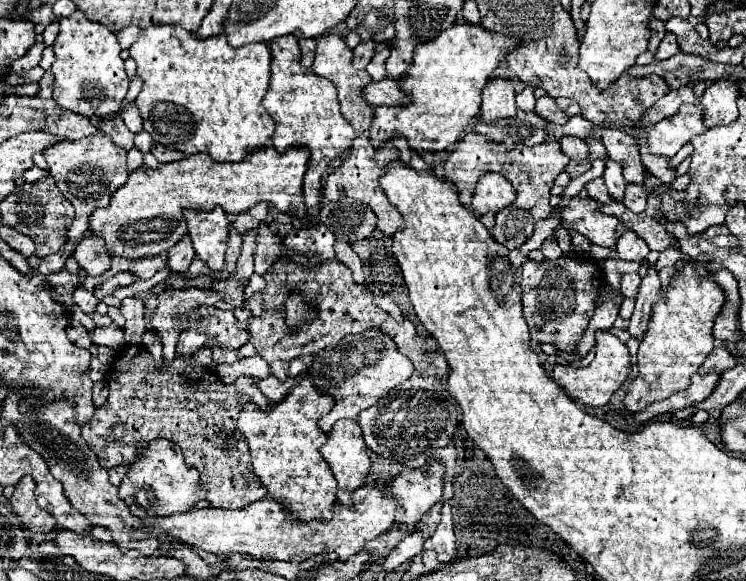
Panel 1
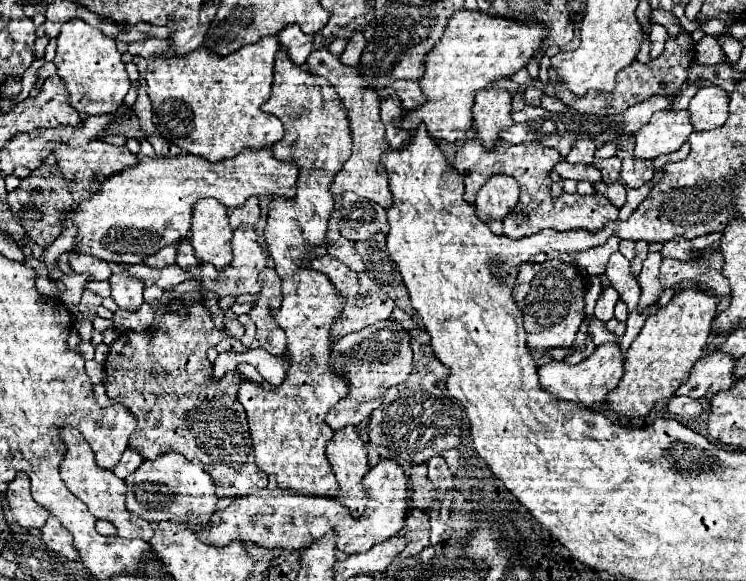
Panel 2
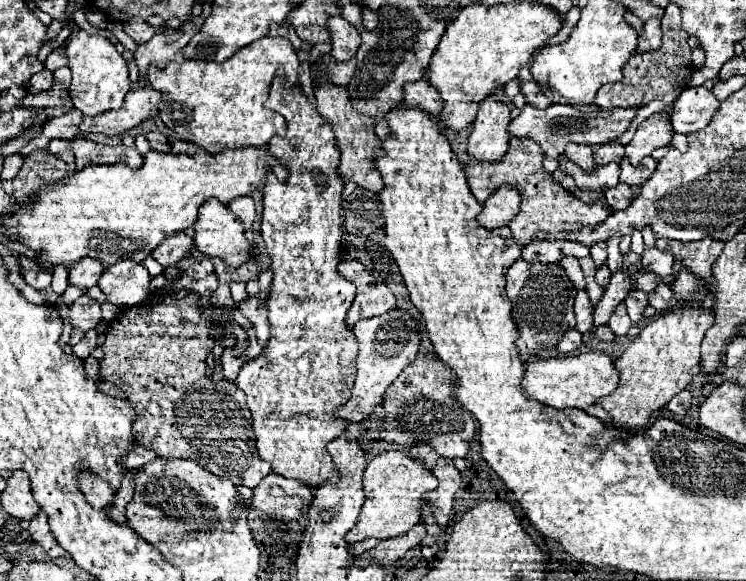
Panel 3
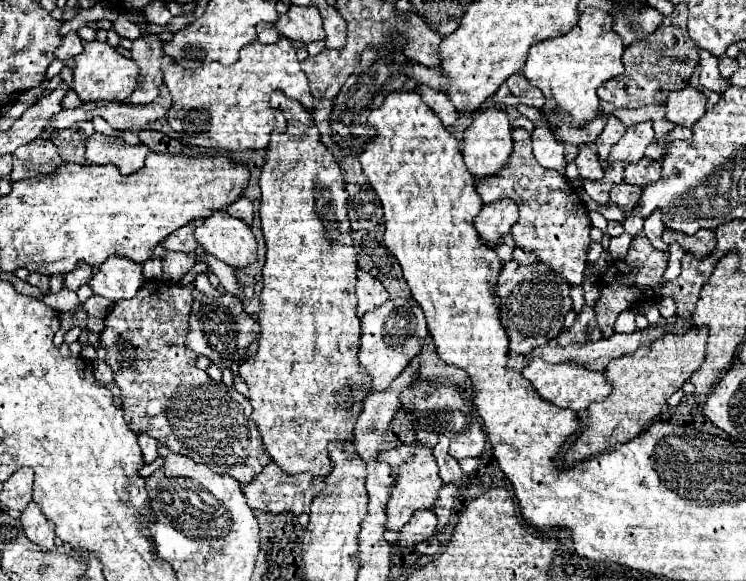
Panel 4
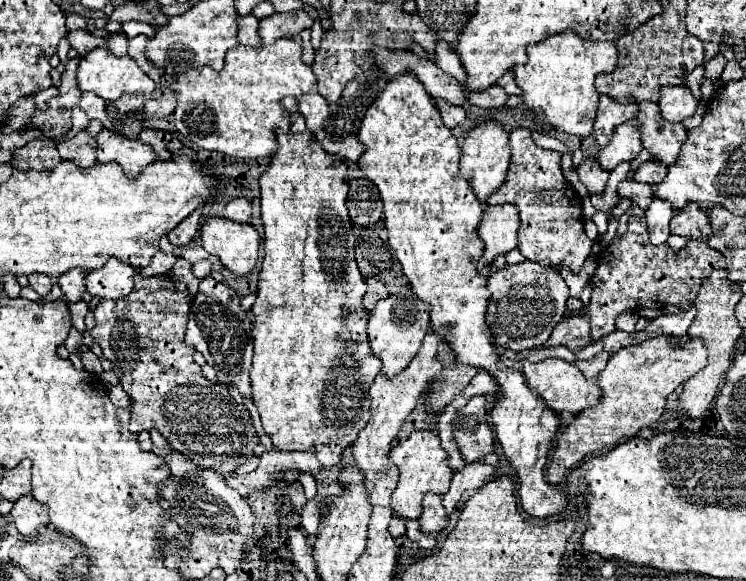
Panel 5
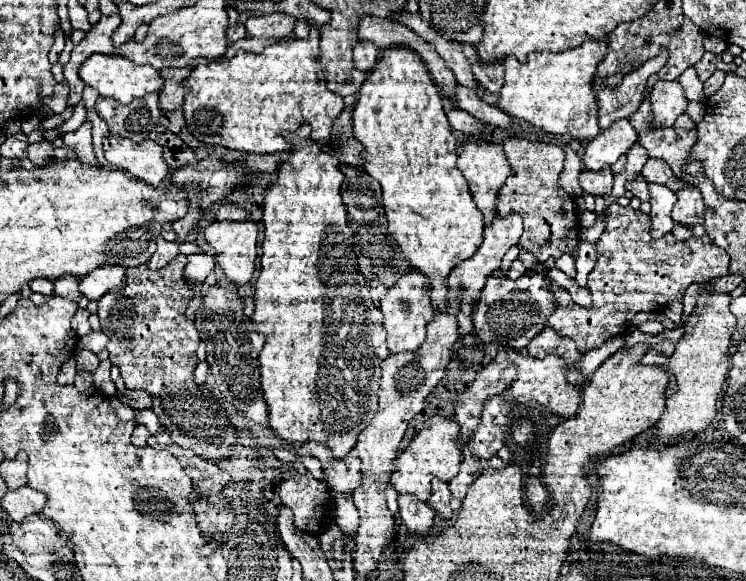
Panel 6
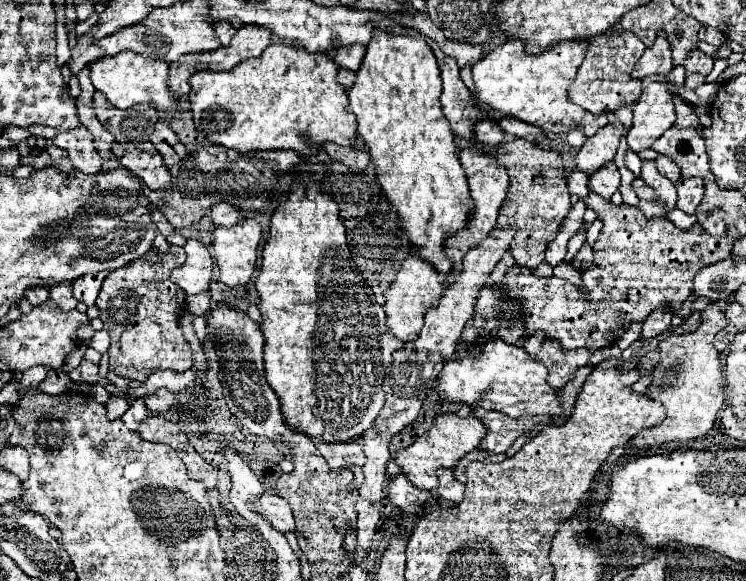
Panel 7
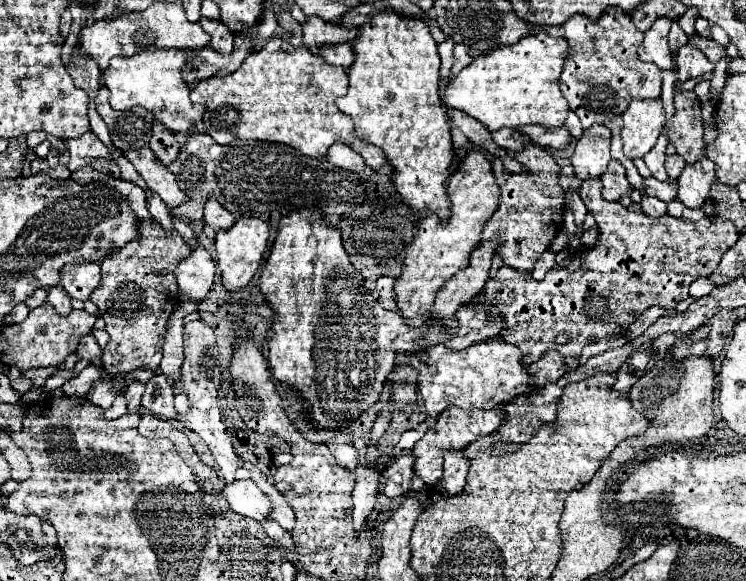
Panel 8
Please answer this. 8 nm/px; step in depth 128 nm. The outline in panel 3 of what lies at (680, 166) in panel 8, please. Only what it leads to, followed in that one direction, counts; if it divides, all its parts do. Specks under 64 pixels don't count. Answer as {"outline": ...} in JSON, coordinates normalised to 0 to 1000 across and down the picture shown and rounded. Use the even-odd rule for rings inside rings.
{"outline":[[[863,272],[855,286],[847,286],[842,275],[831,279],[834,299],[831,299],[831,313],[847,320],[847,324],[858,324],[866,310],[874,306],[874,299],[879,296],[879,279],[877,272]]]}

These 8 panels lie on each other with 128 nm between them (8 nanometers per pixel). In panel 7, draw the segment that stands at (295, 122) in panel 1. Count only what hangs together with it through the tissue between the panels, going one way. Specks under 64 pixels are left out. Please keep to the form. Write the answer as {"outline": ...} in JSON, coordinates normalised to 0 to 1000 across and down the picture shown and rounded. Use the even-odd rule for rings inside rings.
{"outline":[[[432,279],[408,282],[408,289],[402,289],[402,296],[399,296],[402,317],[391,317],[391,330],[386,334],[383,351],[378,351],[367,361],[365,379],[362,379],[362,406],[359,406],[359,417],[354,420],[354,434],[351,434],[351,461],[349,461],[349,475],[343,482],[343,499],[349,506],[349,537],[351,537],[349,565],[357,578],[354,640],[357,640],[357,654],[362,661],[362,668],[367,668],[367,675],[378,695],[378,706],[386,706],[386,726],[408,726],[408,747],[416,754],[426,754],[432,761],[472,761],[475,754],[485,750],[485,744],[491,737],[496,737],[501,730],[509,702],[515,699],[515,675],[512,675],[515,640],[525,623],[525,606],[536,602],[542,592],[536,585],[531,585],[528,575],[517,565],[517,540],[515,540],[512,527],[504,516],[499,516],[499,503],[496,503],[496,489],[493,489],[496,482],[491,482],[485,475],[485,468],[480,465],[480,458],[469,437],[464,389],[456,375],[456,358],[450,358],[450,351],[448,351],[448,344],[442,344],[440,330],[432,330],[432,303],[437,296],[440,296],[440,286]]]}

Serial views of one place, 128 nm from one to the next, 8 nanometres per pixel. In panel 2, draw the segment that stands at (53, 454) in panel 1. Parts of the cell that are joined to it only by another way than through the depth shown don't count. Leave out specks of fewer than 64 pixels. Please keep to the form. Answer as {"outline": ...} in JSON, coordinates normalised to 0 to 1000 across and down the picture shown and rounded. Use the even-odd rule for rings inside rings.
{"outline":[[[83,737],[80,754],[88,768],[88,781],[80,795],[80,816],[83,816],[88,840],[118,871],[118,878],[123,881],[126,892],[150,898],[158,909],[161,926],[188,926],[188,929],[201,933],[204,909],[198,905],[198,898],[182,885],[174,885],[166,874],[166,850],[169,850],[166,826],[150,819],[150,812],[145,812],[129,799],[121,764],[107,750],[107,744],[102,744],[102,737]]]}

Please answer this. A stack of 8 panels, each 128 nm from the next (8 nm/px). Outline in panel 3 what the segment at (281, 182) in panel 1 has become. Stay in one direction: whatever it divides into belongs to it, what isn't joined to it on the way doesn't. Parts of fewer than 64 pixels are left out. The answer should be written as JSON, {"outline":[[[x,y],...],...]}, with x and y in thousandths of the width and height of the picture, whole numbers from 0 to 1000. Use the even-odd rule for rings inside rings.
{"outline":[[[327,255],[327,258],[300,258],[290,269],[268,258],[260,269],[252,265],[214,265],[201,258],[193,272],[193,282],[185,293],[172,289],[169,282],[150,286],[118,286],[110,296],[94,299],[80,317],[59,320],[54,330],[54,344],[43,355],[29,355],[16,372],[3,372],[3,382],[11,399],[24,403],[24,413],[51,434],[48,451],[67,461],[75,454],[97,458],[107,444],[121,441],[134,448],[139,461],[155,454],[158,448],[180,448],[190,451],[204,430],[214,420],[214,413],[247,399],[263,386],[265,358],[279,341],[292,341],[298,351],[308,351],[314,341],[324,334],[338,334],[346,320],[357,313],[357,299],[365,293],[373,310],[386,306],[386,293],[354,255]]]}

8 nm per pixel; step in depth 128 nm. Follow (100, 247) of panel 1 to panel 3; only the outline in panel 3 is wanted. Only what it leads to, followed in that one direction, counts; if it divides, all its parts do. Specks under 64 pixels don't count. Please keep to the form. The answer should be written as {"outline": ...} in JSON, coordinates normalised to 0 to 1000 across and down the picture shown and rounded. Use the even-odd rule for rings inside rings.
{"outline":[[[110,444],[99,458],[94,458],[91,465],[94,465],[94,489],[102,489],[110,496],[123,496],[131,489],[131,478],[137,475],[139,458],[131,448]]]}

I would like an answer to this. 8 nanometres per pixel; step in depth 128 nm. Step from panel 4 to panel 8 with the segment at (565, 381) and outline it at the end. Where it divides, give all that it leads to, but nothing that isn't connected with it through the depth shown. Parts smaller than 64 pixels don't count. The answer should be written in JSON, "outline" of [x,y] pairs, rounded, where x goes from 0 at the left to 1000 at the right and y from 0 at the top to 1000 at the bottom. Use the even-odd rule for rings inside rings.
{"outline":[[[660,582],[660,585],[651,585],[651,589],[643,589],[643,592],[635,592],[625,602],[603,602],[598,599],[595,592],[587,592],[587,596],[576,596],[571,602],[574,609],[574,620],[560,620],[560,613],[555,609],[534,609],[531,613],[531,623],[536,627],[552,627],[563,647],[560,647],[560,675],[563,675],[563,685],[568,688],[571,695],[571,709],[576,719],[584,719],[590,714],[590,709],[595,709],[598,702],[603,699],[614,699],[614,702],[649,702],[649,706],[657,706],[668,695],[684,695],[684,692],[692,692],[692,685],[697,682],[708,682],[713,675],[713,651],[700,623],[700,606],[670,585],[670,582]]]}

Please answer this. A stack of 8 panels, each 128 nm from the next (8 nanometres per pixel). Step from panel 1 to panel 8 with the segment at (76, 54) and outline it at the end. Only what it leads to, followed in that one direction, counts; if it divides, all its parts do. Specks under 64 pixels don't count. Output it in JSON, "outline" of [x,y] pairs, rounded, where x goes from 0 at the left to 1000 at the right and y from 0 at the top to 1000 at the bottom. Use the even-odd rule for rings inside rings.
{"outline":[[[193,86],[180,96],[158,96],[147,107],[147,117],[142,117],[134,127],[134,145],[147,155],[147,179],[155,189],[169,189],[177,182],[190,182],[198,193],[206,196],[212,210],[217,210],[231,227],[249,227],[260,210],[265,210],[273,200],[273,186],[265,179],[257,179],[255,172],[255,151],[244,138],[244,114],[247,114],[247,93],[249,90],[233,90],[233,86]]]}

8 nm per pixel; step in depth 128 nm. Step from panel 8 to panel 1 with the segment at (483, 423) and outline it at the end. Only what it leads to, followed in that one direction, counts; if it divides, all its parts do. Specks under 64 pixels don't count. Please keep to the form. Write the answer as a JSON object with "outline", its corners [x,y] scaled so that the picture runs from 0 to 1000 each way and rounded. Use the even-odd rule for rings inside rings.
{"outline":[[[496,833],[472,847],[472,878],[450,866],[442,898],[399,898],[386,881],[381,881],[378,867],[357,854],[330,874],[322,878],[290,878],[290,874],[268,874],[247,885],[231,885],[223,892],[196,892],[177,898],[177,926],[193,929],[196,916],[204,926],[214,926],[217,919],[228,919],[233,929],[241,929],[255,940],[265,940],[271,947],[287,950],[295,960],[306,960],[308,954],[332,954],[346,964],[381,964],[381,967],[408,967],[416,957],[432,954],[434,947],[448,947],[453,964],[461,967],[472,954],[488,943],[488,933],[507,926],[520,916],[528,902],[531,861],[515,854],[517,836]]]}

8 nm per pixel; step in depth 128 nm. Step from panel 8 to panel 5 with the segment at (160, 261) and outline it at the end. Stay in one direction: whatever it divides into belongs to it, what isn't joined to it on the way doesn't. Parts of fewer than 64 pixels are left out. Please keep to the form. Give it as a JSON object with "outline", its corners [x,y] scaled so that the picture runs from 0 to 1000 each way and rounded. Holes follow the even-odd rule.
{"outline":[[[182,472],[182,492],[177,506],[172,506],[166,516],[137,516],[129,534],[126,534],[126,551],[129,561],[121,568],[121,578],[129,592],[134,592],[137,609],[153,627],[150,640],[158,647],[161,664],[177,688],[174,702],[174,737],[177,744],[190,744],[190,740],[212,740],[228,771],[239,775],[241,781],[255,788],[255,768],[257,768],[257,744],[263,744],[263,757],[273,757],[273,750],[284,750],[284,730],[295,730],[300,744],[295,750],[311,750],[311,757],[303,757],[303,775],[298,775],[290,788],[287,799],[279,806],[295,812],[298,819],[311,816],[324,795],[335,785],[343,781],[343,768],[349,764],[349,754],[340,740],[338,716],[330,699],[319,695],[308,671],[306,675],[292,675],[292,664],[271,647],[268,630],[260,623],[260,599],[247,592],[247,575],[249,575],[249,554],[252,554],[252,537],[255,537],[255,506],[249,491],[243,491],[243,501],[236,496],[236,489],[225,475],[204,475],[193,478]]]}

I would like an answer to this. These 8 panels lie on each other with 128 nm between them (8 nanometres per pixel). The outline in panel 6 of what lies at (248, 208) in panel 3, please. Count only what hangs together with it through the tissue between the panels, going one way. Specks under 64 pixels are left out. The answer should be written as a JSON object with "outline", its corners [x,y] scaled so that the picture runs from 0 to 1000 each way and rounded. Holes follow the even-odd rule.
{"outline":[[[298,351],[292,368],[290,368],[292,379],[311,379],[311,382],[324,382],[330,375],[330,361],[324,355],[316,355],[316,351]]]}

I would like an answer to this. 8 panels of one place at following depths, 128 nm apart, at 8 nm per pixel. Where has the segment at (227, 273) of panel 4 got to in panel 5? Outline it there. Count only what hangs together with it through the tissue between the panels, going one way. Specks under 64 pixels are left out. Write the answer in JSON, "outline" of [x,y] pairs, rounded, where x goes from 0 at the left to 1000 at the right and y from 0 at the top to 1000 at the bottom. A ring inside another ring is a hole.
{"outline":[[[257,423],[257,427],[249,427],[249,434],[247,434],[247,444],[249,448],[255,448],[255,451],[265,451],[265,448],[279,448],[282,444],[282,437],[271,427],[271,423]]]}

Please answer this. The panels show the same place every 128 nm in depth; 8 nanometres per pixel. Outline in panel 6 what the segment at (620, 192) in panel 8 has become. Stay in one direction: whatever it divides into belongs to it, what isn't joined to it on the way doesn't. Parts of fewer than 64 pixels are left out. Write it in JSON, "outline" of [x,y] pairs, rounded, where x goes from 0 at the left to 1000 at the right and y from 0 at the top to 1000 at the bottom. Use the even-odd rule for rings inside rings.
{"outline":[[[807,289],[804,296],[788,296],[783,293],[777,299],[777,320],[786,334],[794,337],[812,337],[820,327],[820,313],[823,313],[823,299],[818,289]]]}

